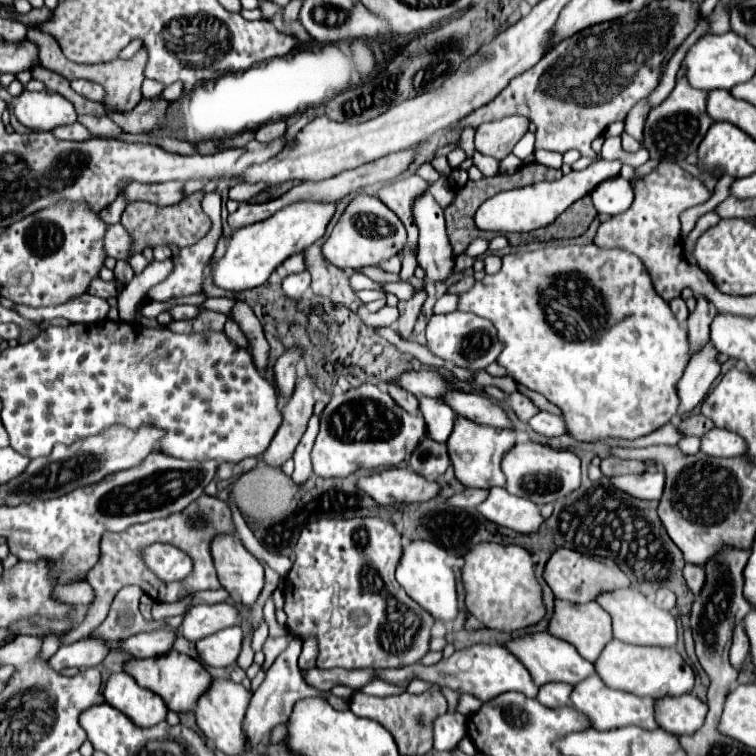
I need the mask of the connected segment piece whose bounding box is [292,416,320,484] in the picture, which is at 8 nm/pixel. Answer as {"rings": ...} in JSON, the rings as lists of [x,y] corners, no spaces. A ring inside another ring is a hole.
{"rings":[[[312,416],[310,422],[308,422],[308,430],[304,432],[300,444],[296,446],[294,450],[294,474],[292,474],[292,480],[302,484],[308,480],[308,476],[312,474],[312,462],[310,462],[310,450],[312,450],[312,444],[316,440],[316,434],[318,434],[318,426],[320,426],[320,418],[318,416]]]}

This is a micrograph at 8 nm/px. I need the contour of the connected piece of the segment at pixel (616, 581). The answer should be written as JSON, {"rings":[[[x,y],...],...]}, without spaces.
{"rings":[[[558,548],[544,570],[544,580],[552,588],[554,596],[558,600],[568,600],[574,604],[586,604],[598,598],[598,594],[620,590],[620,588],[630,588],[632,582],[630,578],[618,568],[618,564],[612,558],[604,556],[594,556],[594,554],[580,554],[568,548]]]}

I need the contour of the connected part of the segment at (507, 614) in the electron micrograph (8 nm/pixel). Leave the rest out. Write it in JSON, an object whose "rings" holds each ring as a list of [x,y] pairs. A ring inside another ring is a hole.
{"rings":[[[478,544],[466,556],[462,568],[462,580],[466,590],[466,608],[486,628],[516,632],[538,624],[546,616],[542,600],[542,588],[536,578],[536,562],[532,554],[522,546]]]}

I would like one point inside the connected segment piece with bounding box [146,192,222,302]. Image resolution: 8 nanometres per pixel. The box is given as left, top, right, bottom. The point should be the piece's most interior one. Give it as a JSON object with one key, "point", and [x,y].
{"point":[186,278]}

